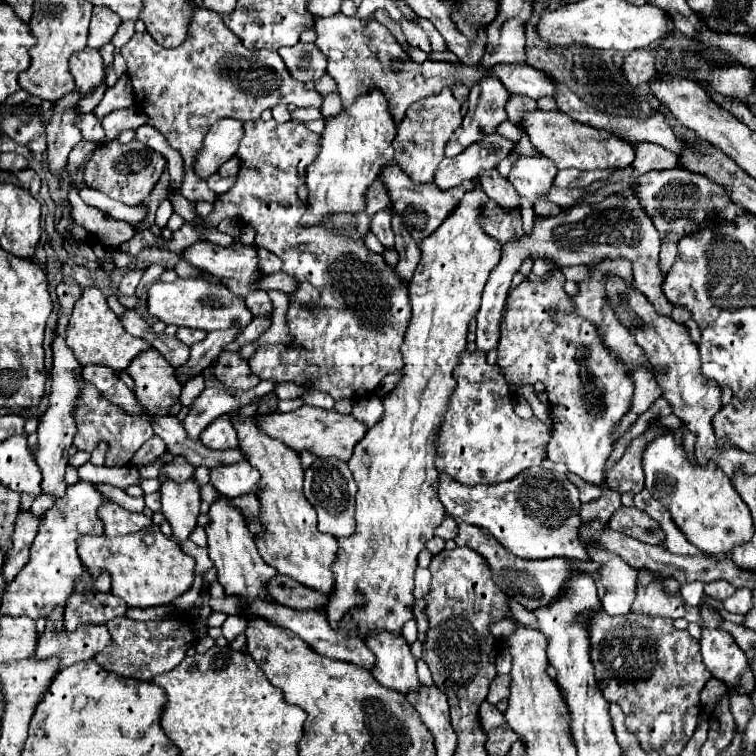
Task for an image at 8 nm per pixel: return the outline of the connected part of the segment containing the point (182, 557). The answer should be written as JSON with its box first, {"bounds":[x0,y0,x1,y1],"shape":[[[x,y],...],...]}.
{"bounds":[77,531,195,607],"shape":[[[137,531],[125,537],[91,537],[85,535],[77,549],[85,569],[97,577],[107,571],[111,577],[111,593],[127,603],[127,607],[167,605],[191,589],[195,559],[185,555],[179,545],[157,531]]]}

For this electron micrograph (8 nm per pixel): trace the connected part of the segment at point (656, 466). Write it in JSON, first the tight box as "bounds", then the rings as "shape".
{"bounds":[643,433,753,555],"shape":[[[673,433],[657,437],[657,441],[653,441],[649,445],[649,449],[645,449],[643,467],[645,467],[645,489],[651,493],[653,499],[657,499],[671,513],[673,523],[681,529],[685,539],[691,545],[695,545],[701,553],[729,555],[733,551],[733,547],[743,545],[745,541],[749,541],[753,537],[753,519],[751,519],[749,507],[741,501],[731,479],[715,465],[707,465],[705,469],[701,465],[691,465],[685,457],[685,449],[675,443]]]}

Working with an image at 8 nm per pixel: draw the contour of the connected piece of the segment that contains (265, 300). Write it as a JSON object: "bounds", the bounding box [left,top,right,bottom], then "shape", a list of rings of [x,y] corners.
{"bounds":[245,291,273,317],"shape":[[[257,291],[257,293],[249,293],[249,297],[245,299],[247,309],[253,313],[253,317],[259,315],[271,315],[273,313],[273,303],[269,299],[269,295],[265,291]]]}

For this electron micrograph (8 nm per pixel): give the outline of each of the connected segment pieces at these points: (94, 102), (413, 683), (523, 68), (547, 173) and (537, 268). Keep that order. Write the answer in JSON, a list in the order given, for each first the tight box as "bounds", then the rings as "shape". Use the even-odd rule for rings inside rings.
[{"bounds":[77,80,107,113],"shape":[[[103,80],[103,83],[94,91],[92,91],[86,98],[80,100],[77,105],[77,108],[80,113],[89,113],[99,104],[103,98],[105,91],[107,89],[106,81]]]},{"bounds":[365,633,419,695],"shape":[[[389,633],[367,637],[365,645],[375,653],[377,661],[371,675],[387,689],[403,695],[419,689],[415,659],[403,637],[389,637]]]},{"bounds":[493,65,555,99],"shape":[[[497,65],[497,69],[493,69],[493,75],[501,79],[509,93],[527,95],[531,99],[539,99],[545,95],[553,97],[555,93],[553,81],[543,71],[529,65]]]},{"bounds":[507,155,557,203],"shape":[[[543,155],[537,157],[519,157],[513,163],[511,173],[507,175],[509,183],[517,189],[521,197],[527,197],[531,203],[541,199],[541,193],[547,193],[557,175],[557,167]]]},{"bounds":[531,259,555,278],"shape":[[[537,259],[534,261],[531,273],[537,277],[549,278],[551,271],[555,268],[555,265],[546,259]]]}]

